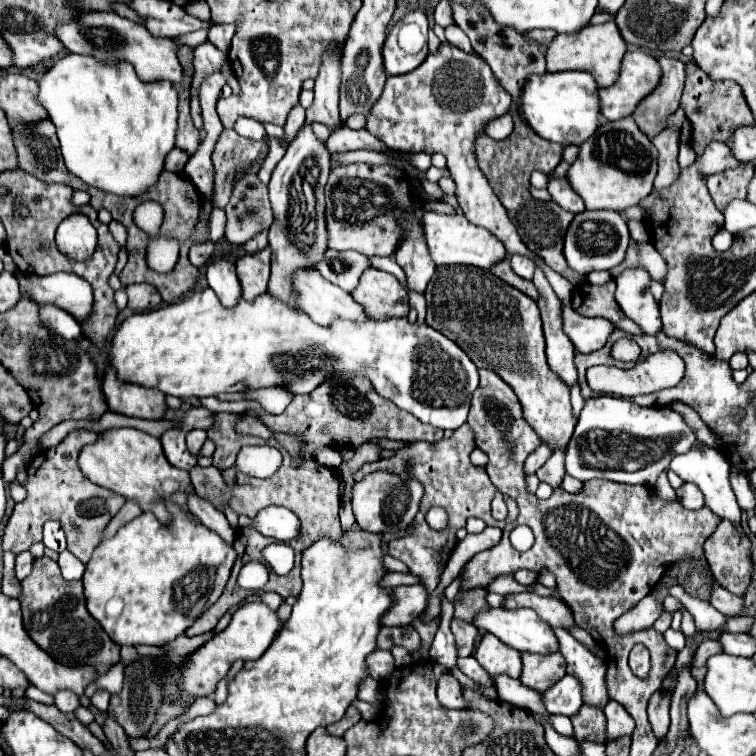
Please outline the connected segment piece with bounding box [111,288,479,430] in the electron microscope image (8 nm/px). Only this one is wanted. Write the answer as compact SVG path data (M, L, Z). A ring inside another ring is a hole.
M211 288L193 290L179 302L129 316L113 336L111 364L117 368L121 380L137 382L147 388L159 388L163 394L173 394L177 398L203 398L223 392L243 392L273 386L283 386L291 394L311 394L313 388L321 386L333 374L359 374L373 384L379 396L411 412L425 424L441 430L457 430L467 422L469 400L473 390L479 386L475 364L455 342L427 324L411 324L407 316L389 316L383 320L367 318L363 322L337 318L331 326L321 326L309 320L305 312L287 306L267 292L257 296L253 302L239 298L237 306L225 308Z

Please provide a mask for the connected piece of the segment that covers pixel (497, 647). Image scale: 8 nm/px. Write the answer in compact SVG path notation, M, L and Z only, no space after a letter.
M493 634L483 636L481 644L475 650L475 660L483 666L483 670L491 678L495 678L499 674L519 678L519 674L521 674L519 650L513 650L507 644L501 644L501 640L497 640L497 636L493 636Z

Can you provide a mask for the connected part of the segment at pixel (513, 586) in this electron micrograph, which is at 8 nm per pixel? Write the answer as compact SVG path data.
M497 576L489 586L489 592L497 592L497 594L509 594L509 592L523 592L523 590L531 590L531 586L521 586L519 582L513 580L513 576Z

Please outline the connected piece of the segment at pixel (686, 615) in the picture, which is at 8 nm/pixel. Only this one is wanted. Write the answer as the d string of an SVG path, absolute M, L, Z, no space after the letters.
M682 610L682 615L681 630L686 636L692 638L696 632L693 616L687 610Z

